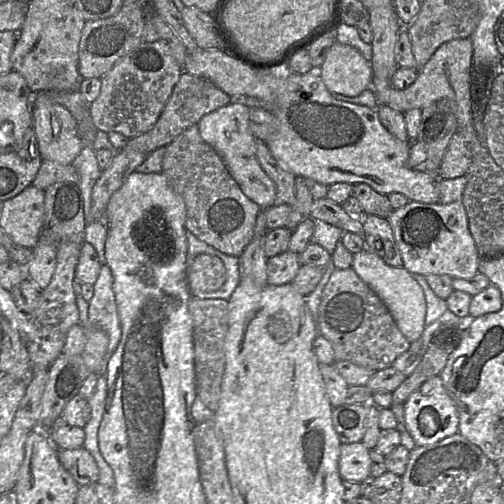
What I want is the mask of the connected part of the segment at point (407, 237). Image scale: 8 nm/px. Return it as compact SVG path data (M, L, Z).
M462 200L449 204L409 201L405 206L393 210L386 220L401 253L402 266L409 273L469 279L478 272L479 254L469 231Z

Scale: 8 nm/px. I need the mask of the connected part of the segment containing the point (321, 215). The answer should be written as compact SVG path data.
M328 198L315 199L310 207L310 218L321 220L327 224L338 227L363 237L364 228L362 218L349 216L341 207Z

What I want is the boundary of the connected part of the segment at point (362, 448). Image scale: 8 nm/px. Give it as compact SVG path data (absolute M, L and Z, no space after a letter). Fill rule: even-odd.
M362 442L341 444L338 466L343 481L361 483L372 479L370 449Z

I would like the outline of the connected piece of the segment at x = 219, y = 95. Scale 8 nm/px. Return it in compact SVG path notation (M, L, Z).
M184 71L175 84L171 95L154 126L142 135L130 138L125 149L151 153L157 148L165 147L186 128L198 124L199 120L205 114L229 104L231 99L232 97L230 95L225 93L208 79Z

